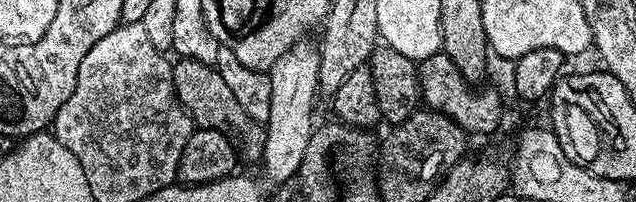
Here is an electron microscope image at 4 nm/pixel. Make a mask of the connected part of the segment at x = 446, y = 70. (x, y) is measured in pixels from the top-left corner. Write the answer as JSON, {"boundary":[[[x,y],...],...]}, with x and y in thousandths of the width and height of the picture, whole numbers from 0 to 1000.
{"boundary":[[[697,257],[673,277],[660,312],[657,411],[664,441],[664,505],[675,540],[692,554],[717,614],[723,614],[723,634],[731,644],[734,668],[770,663],[789,604],[792,510],[789,480],[783,470],[781,441],[747,441],[725,366],[723,342],[717,337],[717,317],[709,287]]]}

